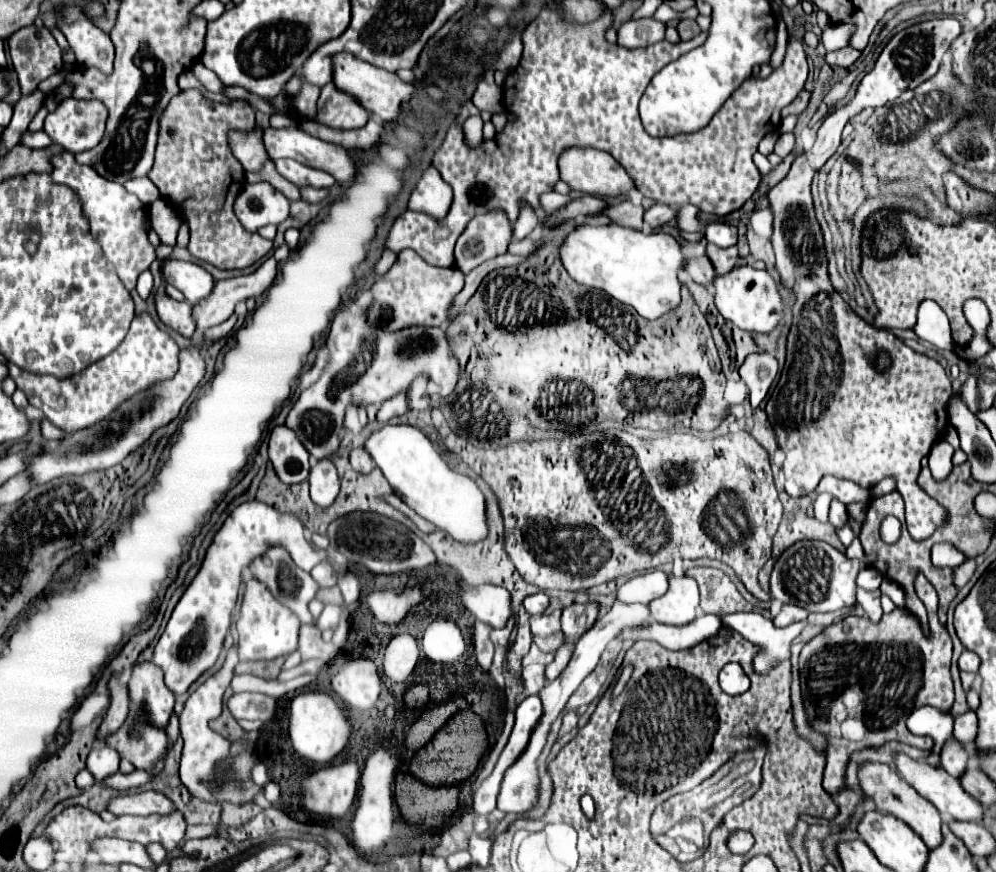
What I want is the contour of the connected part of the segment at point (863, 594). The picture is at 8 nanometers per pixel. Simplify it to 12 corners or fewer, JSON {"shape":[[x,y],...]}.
{"shape":[[857,590],[857,602],[863,606],[865,614],[879,622],[881,592]]}

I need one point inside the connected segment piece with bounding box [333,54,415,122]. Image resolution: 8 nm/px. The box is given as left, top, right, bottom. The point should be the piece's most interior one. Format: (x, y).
(380, 91)

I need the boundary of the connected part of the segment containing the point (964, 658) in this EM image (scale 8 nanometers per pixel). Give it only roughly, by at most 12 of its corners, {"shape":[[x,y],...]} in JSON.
{"shape":[[963,650],[959,668],[975,674],[979,658],[969,650]]}

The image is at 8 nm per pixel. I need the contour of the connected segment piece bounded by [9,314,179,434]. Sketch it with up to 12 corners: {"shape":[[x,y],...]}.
{"shape":[[149,314],[71,378],[9,376],[71,434],[177,372],[179,346]]}

